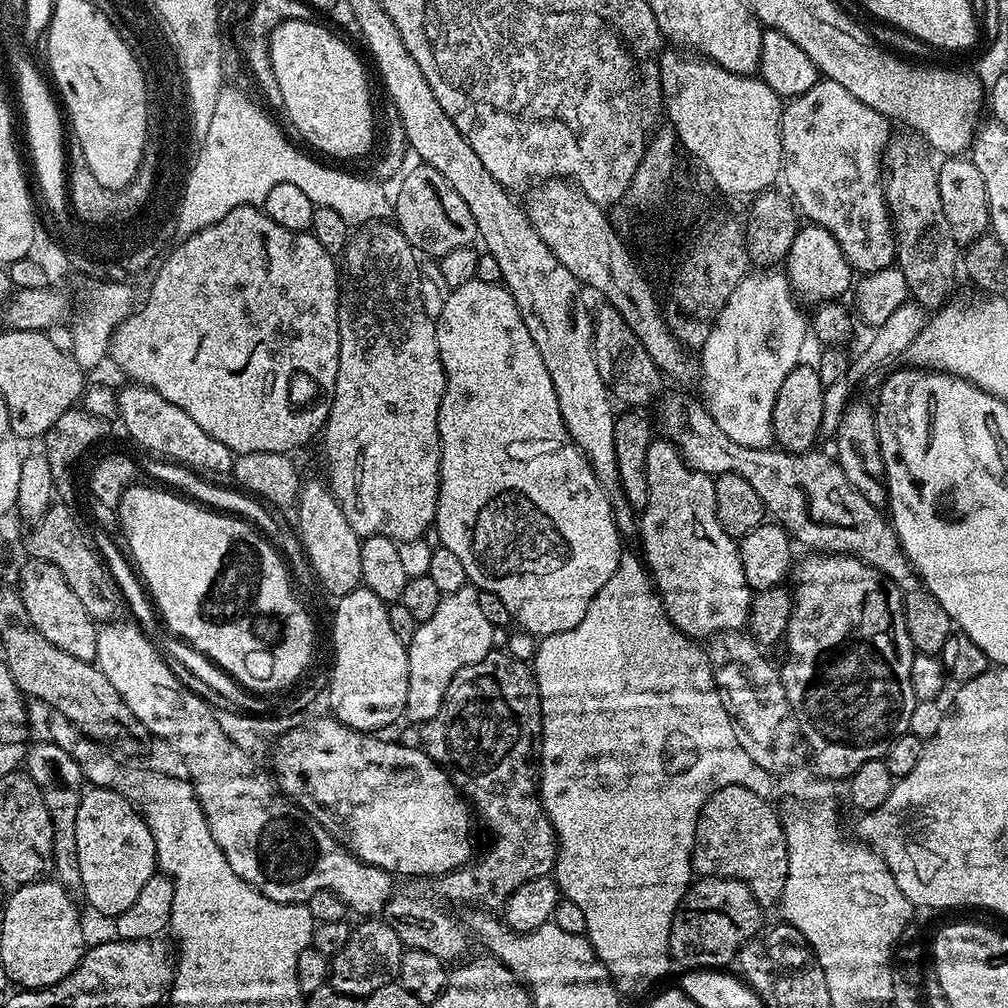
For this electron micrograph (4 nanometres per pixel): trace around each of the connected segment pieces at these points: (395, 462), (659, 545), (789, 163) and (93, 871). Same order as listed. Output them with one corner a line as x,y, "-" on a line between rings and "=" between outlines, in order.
372,222
367,226
361,227
360,232
349,239
348,244
344,247
342,253
342,280
346,287
340,293
340,309
338,310
338,330
340,331
340,353
338,354
338,382
334,390
334,398
332,399
332,409
328,415
328,421
324,423
322,429
322,437
324,436
324,464
328,467
328,476
326,475
326,483
328,489
332,491
332,496
338,502
338,506
342,510
342,514
346,514
346,522
350,522
350,526
356,532
356,535
363,538
365,536
385,536
397,542
405,542
404,540
416,540
424,531
431,529
436,523
436,507
438,506
438,490
440,489
440,435
438,434
438,410
440,409
440,399
444,393
444,367
440,361
440,351
438,350
438,342
436,341
436,321
429,314
426,314
422,308
422,298
419,296
419,276
421,274
421,265
416,264
418,259
417,253
414,251
412,243
400,233
399,228
392,222
=
663,438
653,439
646,450
646,506
638,516
638,536
644,539
642,559
656,585
670,622
683,636
707,641
718,632
740,630
748,623
753,590
742,574
742,558
737,541
718,522
714,502
715,479
694,470
680,457
680,451
=
823,78
817,79
816,84
802,95
791,97
783,105
780,114
784,159
782,184
789,188
784,187
790,193
799,215
805,221
830,230
838,246
842,246
842,254
848,259
848,263
860,274
893,267
897,259
896,236
892,217
885,207
885,181
882,179
882,161
890,141
888,127
888,117
866,106
866,102
858,102
858,98
854,98
850,90
838,86
838,82
=
89,787
80,797
76,823
78,870
82,870
84,900
96,912
115,918
138,898
142,886
157,875
156,843
150,826
127,798
113,788

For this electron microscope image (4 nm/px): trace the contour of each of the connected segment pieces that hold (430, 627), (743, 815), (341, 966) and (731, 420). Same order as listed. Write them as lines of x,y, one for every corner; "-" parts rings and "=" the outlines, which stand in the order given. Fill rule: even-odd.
467,584
456,591
445,593
430,619
417,625
414,638
406,646
407,700
405,719
423,724
441,710
446,690
458,670
468,665
480,664
495,647
496,629
483,616
479,608
479,589
=
741,784
715,791
700,811
691,852
692,869
697,875
740,880
751,887
764,908
779,901
789,870
783,819
768,803
=
364,918
353,927
350,938
342,950
330,960
330,984
342,994
363,998
374,994
382,986
393,983
400,975
400,963
405,946
380,918
=
756,271
760,272
747,274
735,286
713,322
709,337
706,338
704,347
699,349
698,356
702,361
703,399
708,413
715,418
718,426
722,426
722,431
742,446
770,448
774,444
772,419
778,389
786,374
790,374
790,370
801,363
800,351
804,348
804,335
809,335
810,324
806,316
800,313
801,305
794,299
792,287
783,271

